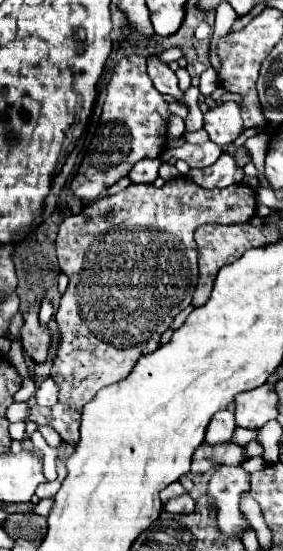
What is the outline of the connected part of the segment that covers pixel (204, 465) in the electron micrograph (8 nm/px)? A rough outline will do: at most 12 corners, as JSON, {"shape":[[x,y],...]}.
{"shape":[[233,441],[201,443],[193,455],[193,471],[219,465],[241,465],[245,449]]}

